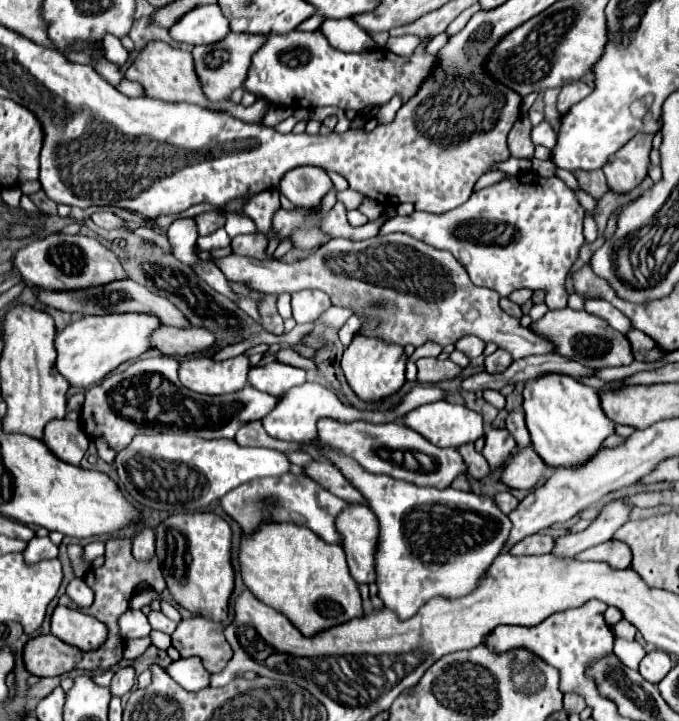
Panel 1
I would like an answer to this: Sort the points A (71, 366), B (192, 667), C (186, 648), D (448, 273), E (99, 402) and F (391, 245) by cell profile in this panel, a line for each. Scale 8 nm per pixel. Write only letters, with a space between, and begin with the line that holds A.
A
B
C
D F
E

